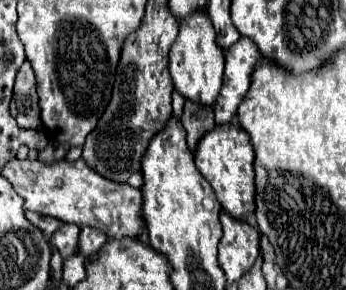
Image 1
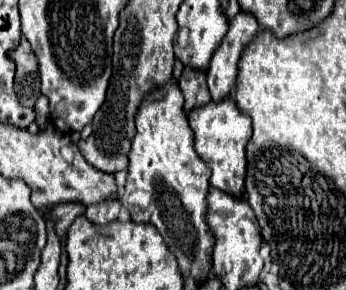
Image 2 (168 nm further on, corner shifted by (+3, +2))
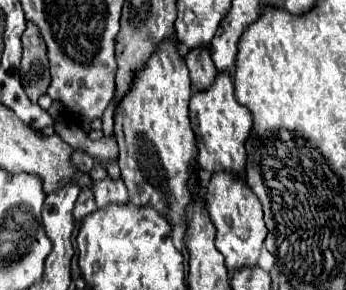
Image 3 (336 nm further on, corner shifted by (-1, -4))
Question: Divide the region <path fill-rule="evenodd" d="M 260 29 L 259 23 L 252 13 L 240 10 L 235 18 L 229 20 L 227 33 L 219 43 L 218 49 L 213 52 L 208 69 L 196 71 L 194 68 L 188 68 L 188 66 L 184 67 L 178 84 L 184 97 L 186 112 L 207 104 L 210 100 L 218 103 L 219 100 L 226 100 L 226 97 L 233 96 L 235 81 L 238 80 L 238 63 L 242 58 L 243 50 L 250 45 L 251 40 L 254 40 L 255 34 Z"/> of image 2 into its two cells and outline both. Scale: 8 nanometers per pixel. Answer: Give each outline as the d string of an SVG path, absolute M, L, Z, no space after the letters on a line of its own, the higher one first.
M239 11L235 18L229 20L229 28L225 37L215 49L206 69L206 83L211 100L219 102L233 96L235 81L238 80L238 63L242 53L255 34L260 31L259 23L252 13Z
M188 66L184 68L178 84L184 97L184 108L188 112L197 106L209 103L211 94L206 83L206 70L196 71Z

